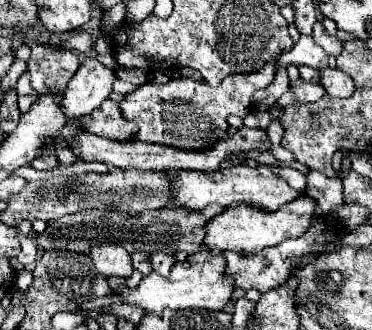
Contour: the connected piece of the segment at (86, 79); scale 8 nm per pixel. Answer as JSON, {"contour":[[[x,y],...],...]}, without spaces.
{"contour":[[[87,57],[69,81],[61,109],[69,119],[77,119],[95,111],[113,91],[115,71],[101,65],[95,57]]]}

